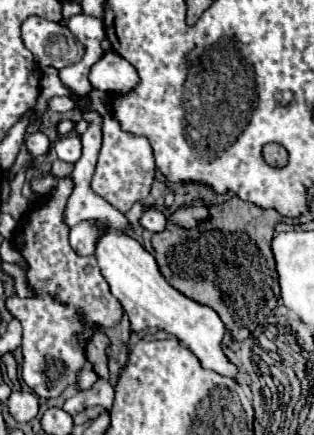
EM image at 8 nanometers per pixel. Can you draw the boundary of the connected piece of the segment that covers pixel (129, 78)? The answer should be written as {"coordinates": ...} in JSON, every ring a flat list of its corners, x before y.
{"coordinates":[[104,53,102,59,92,65,90,81,94,89,112,95,128,93,128,89,134,89,140,83,140,77,136,69,132,69,132,65,118,53]]}

